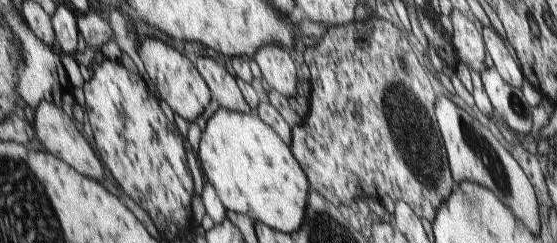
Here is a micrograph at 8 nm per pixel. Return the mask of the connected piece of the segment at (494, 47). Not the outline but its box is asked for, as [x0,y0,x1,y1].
[482,29,523,88]

